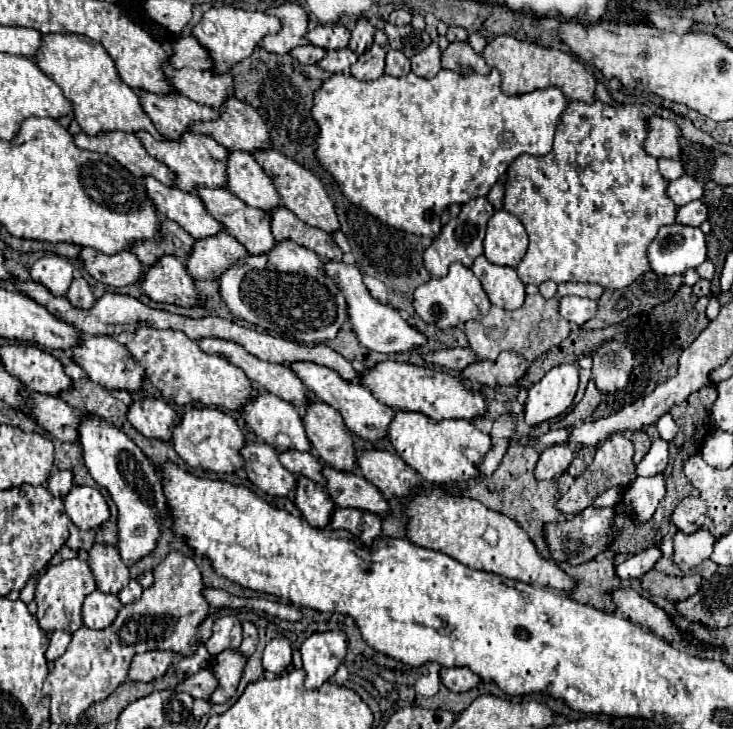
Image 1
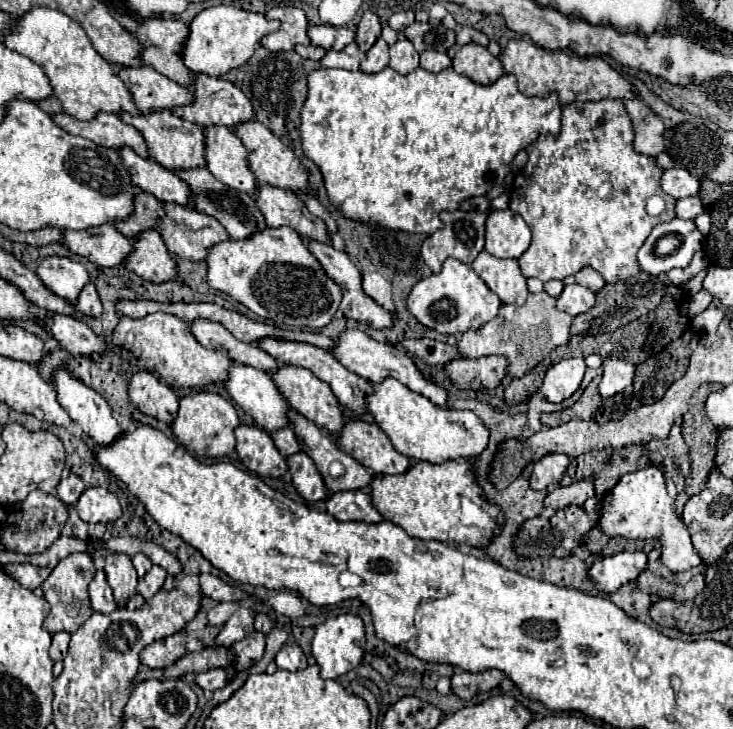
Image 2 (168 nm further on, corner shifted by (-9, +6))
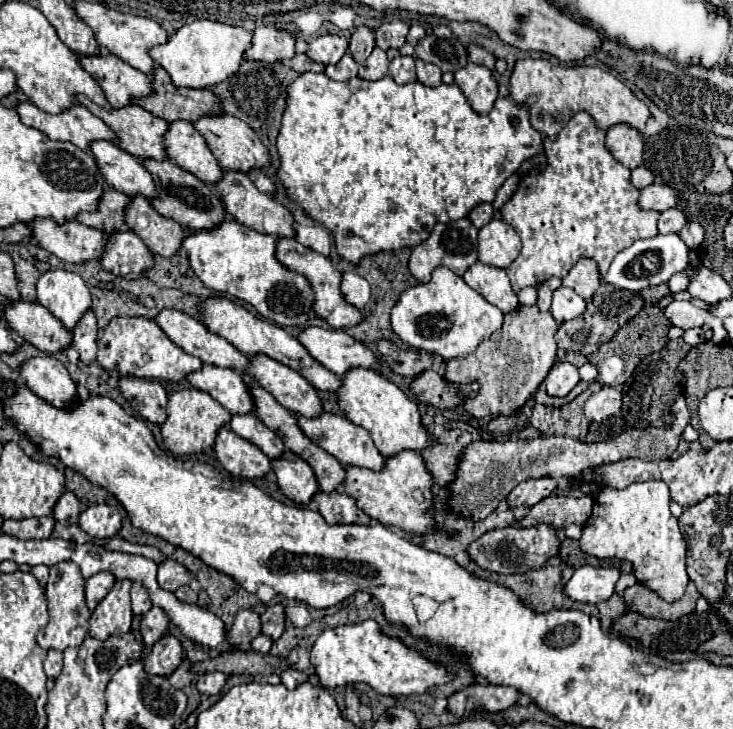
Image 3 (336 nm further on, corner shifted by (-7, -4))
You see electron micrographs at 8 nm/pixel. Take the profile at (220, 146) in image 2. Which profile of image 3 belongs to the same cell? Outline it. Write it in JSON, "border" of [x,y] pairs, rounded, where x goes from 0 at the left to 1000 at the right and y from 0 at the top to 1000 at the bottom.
{"border":[[[231,167],[222,200],[231,219],[236,219],[244,230],[266,239],[271,247],[293,252],[296,244],[302,244],[304,230],[296,228],[296,219],[291,217],[291,211],[285,211],[285,203],[280,200],[280,189],[274,189],[274,184],[263,178],[261,167]]]}

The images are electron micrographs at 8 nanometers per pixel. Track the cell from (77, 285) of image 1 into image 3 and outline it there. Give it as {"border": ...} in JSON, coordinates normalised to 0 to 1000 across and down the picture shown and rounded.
{"border":[[[121,425],[100,453],[100,477],[108,483],[108,494],[113,499],[127,499],[132,486],[132,439],[130,431]]]}

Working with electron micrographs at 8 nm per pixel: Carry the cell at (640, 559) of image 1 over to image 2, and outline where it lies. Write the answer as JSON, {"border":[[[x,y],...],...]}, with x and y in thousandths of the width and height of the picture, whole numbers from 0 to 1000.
{"border":[[[869,754],[869,757],[844,757],[839,763],[814,768],[804,779],[806,796],[812,796],[814,807],[820,812],[839,812],[850,801],[869,796],[869,790],[883,779],[883,760]]]}

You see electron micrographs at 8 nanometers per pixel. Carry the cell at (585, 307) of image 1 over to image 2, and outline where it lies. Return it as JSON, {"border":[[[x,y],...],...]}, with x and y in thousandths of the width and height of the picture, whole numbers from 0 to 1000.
{"border":[[[779,390],[779,392],[771,392],[771,398],[760,409],[760,420],[763,420],[763,425],[768,425],[774,431],[787,433],[812,420],[812,403],[798,392]]]}

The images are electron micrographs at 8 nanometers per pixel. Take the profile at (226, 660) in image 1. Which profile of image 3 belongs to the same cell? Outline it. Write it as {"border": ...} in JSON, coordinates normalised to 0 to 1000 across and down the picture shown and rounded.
{"border":[[[353,870],[353,872],[342,881],[342,889],[345,889],[345,892],[351,892],[351,894],[356,894],[356,897],[364,897],[364,894],[370,892],[370,883],[372,883],[372,878],[370,878],[367,872]]]}

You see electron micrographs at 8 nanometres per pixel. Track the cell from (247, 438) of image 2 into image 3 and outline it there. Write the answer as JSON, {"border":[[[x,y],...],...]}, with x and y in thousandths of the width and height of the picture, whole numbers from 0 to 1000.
{"border":[[[299,587],[291,609],[293,628],[318,653],[337,658],[356,656],[370,645],[370,631],[345,606],[318,595],[312,587]]]}

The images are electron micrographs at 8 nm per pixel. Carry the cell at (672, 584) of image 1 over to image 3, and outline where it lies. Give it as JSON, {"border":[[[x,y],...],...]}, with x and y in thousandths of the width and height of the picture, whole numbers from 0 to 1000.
{"border":[[[940,798],[932,820],[918,829],[902,823],[896,815],[891,815],[891,809],[885,809],[874,801],[864,801],[864,804],[853,807],[853,812],[850,812],[850,826],[853,826],[855,837],[872,840],[880,848],[902,848],[902,850],[915,850],[915,853],[926,850],[935,842],[943,842],[948,837],[951,820],[954,820],[954,812],[945,798]]]}

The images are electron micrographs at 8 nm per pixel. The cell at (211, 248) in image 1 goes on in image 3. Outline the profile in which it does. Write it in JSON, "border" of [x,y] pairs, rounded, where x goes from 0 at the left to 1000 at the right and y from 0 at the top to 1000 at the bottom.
{"border":[[[187,266],[187,269],[176,269],[176,272],[179,272],[179,274],[176,274],[173,285],[171,285],[171,307],[176,310],[176,316],[184,313],[184,321],[198,332],[198,337],[201,337],[209,348],[228,351],[228,354],[236,351],[236,348],[241,348],[241,343],[247,340],[247,326],[252,326],[255,316],[252,316],[247,307],[236,305],[233,299],[225,299],[225,296],[214,294],[214,291],[203,283],[203,274],[201,274],[198,269]]]}

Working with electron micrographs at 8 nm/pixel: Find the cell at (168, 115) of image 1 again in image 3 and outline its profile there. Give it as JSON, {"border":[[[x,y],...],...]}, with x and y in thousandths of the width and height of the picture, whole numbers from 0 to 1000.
{"border":[[[154,74],[108,77],[108,88],[132,110],[151,145],[171,145],[187,129],[203,129],[203,104]]]}

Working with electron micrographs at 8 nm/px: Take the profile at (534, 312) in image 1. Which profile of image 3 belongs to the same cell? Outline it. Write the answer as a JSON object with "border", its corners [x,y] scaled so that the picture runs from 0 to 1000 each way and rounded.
{"border":[[[708,420],[703,428],[689,431],[689,442],[686,442],[683,455],[678,453],[670,464],[664,464],[645,486],[640,486],[640,491],[610,497],[607,513],[604,513],[610,524],[618,524],[618,527],[653,524],[651,543],[648,546],[632,546],[634,565],[640,565],[651,576],[659,576],[664,571],[697,571],[697,568],[703,568],[719,551],[719,546],[724,546],[733,538],[735,527],[744,521],[746,510],[757,499],[760,469],[754,461],[760,455],[760,447],[763,444],[754,439],[752,428],[738,428],[738,425],[733,425],[733,420]]]}

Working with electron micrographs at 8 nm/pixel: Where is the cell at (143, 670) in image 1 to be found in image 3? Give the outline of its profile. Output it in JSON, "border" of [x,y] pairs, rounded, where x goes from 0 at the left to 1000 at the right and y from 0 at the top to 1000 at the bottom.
{"border":[[[228,870],[209,883],[206,897],[198,903],[198,919],[214,927],[233,927],[244,916],[250,900],[252,894],[247,889],[247,881],[239,872]]]}

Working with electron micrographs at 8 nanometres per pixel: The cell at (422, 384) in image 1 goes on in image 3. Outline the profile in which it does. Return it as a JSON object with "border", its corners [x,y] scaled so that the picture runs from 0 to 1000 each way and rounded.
{"border":[[[419,447],[413,455],[408,455],[405,466],[438,502],[460,516],[468,516],[476,505],[484,502],[509,508],[517,505],[512,486],[495,469],[487,469],[468,453]]]}

